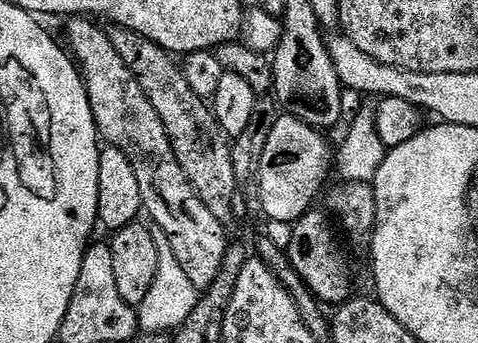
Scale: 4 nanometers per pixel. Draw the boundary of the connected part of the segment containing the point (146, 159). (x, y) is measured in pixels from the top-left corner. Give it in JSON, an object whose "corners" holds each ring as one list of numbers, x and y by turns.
{"corners":[[75,16,72,17,67,26,67,41,70,51,74,54,78,67,82,71,85,81,85,90,88,92,88,100,92,108,92,116,97,124,98,135,106,144,119,147,135,168,135,176,138,177,139,190,142,207,146,213,151,214,160,233,167,236,171,250,175,254,179,266,186,273,191,284,195,285,198,292,206,291,217,278,225,258,226,248,229,243,227,228,215,218,214,214,205,206,203,200,198,196,196,190,182,170,172,148,172,142,159,114,133,72,127,68,121,55,113,46,110,35,98,27,100,26,92,19]]}

